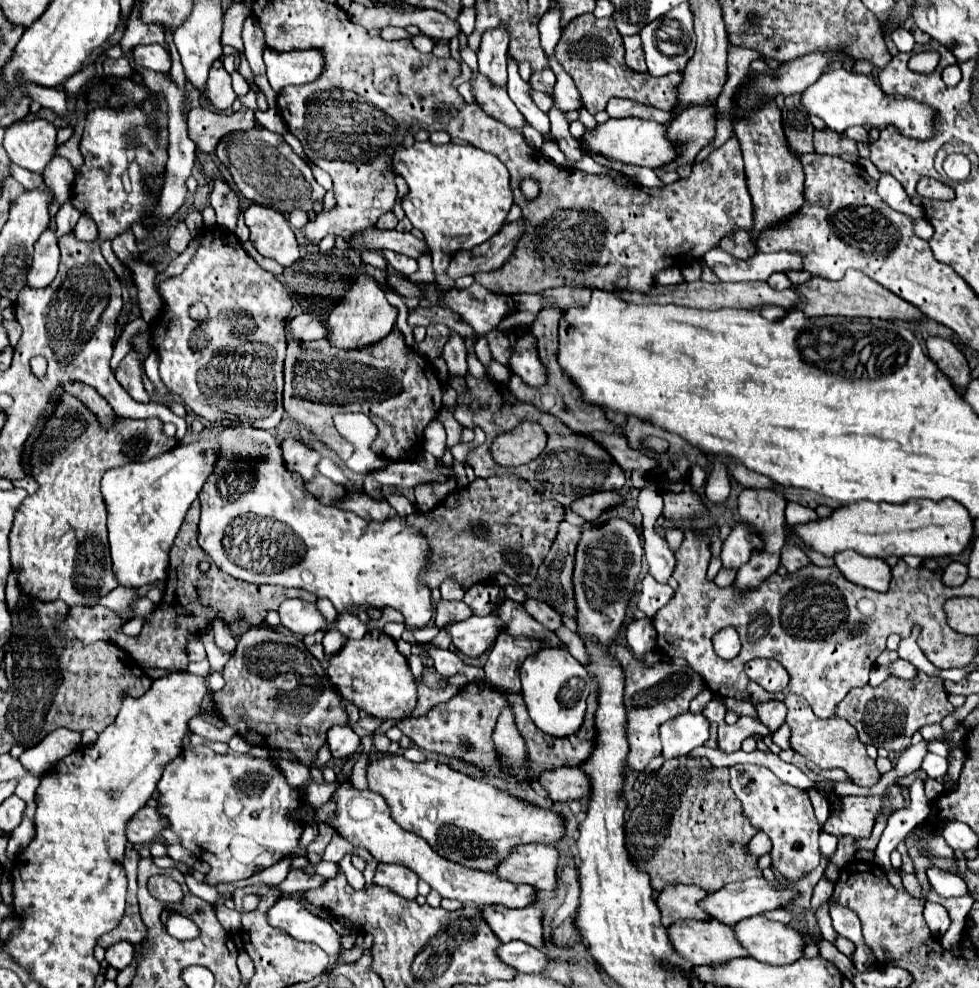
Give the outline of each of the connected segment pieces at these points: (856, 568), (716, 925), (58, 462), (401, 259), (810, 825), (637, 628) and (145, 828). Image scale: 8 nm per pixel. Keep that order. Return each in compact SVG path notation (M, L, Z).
M842 551L840 555L834 555L834 561L848 581L874 591L888 591L890 567L884 559L866 557L856 551Z
M684 919L684 921L668 927L668 935L670 935L670 941L676 947L676 951L682 957L686 957L688 961L692 961L694 965L724 965L736 957L748 957L744 947L740 947L740 943L736 943L736 933L732 931L732 927L728 927L716 919L712 919L712 921Z
M62 393L54 413L44 421L40 435L32 441L28 451L28 461L32 467L32 479L38 483L38 491L28 495L24 503L16 509L14 527L10 533L10 553L12 563L20 567L20 591L38 597L42 601L62 599L66 605L96 605L102 595L112 591L118 583L112 573L108 531L106 531L106 505L100 497L102 475L134 459L150 459L160 453L170 451L176 445L174 437L164 435L160 419L120 419L116 417L112 427L102 427L96 415L74 395Z
M382 251L382 255L384 255L386 261L390 263L390 267L394 267L398 273L402 273L402 275L406 275L406 277L418 271L416 259L410 259L410 257L400 255L400 253L396 253L396 251Z
M732 765L730 787L742 801L744 815L748 815L752 825L772 839L772 867L780 871L786 883L794 883L820 863L820 827L806 791L780 781L770 769L760 765Z
M638 619L630 621L626 625L626 641L628 647L636 657L642 657L648 651L654 651L656 645L656 631L650 619Z
M142 807L130 821L128 821L128 831L126 839L132 845L142 845L152 841L160 829L166 827L166 819L154 809L154 807Z

